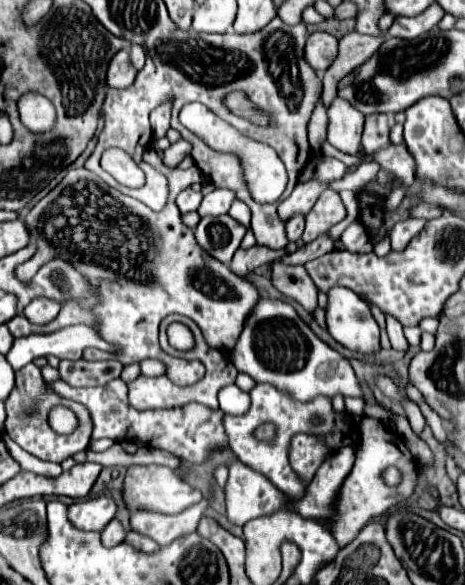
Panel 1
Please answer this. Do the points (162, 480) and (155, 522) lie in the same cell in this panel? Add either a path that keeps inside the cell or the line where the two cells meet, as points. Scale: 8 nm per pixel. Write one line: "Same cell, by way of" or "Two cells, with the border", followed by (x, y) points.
Two cells, with the border (131, 512), (148, 510), (163, 513), (167, 516), (181, 514), (182, 511), (199, 503), (203, 498)

